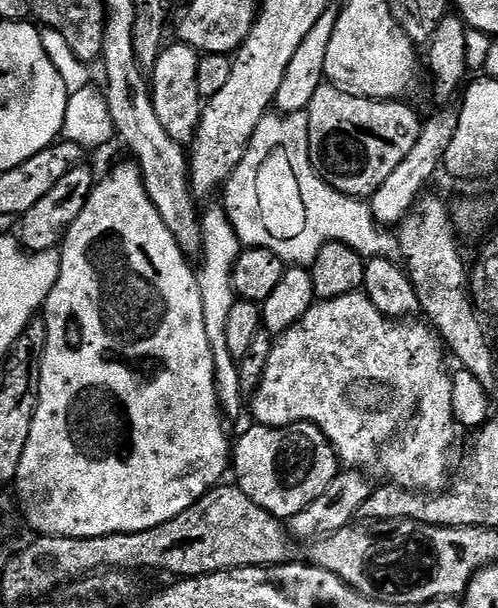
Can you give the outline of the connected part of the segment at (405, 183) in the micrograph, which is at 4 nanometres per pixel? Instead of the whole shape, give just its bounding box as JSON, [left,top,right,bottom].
[368,110,457,228]

